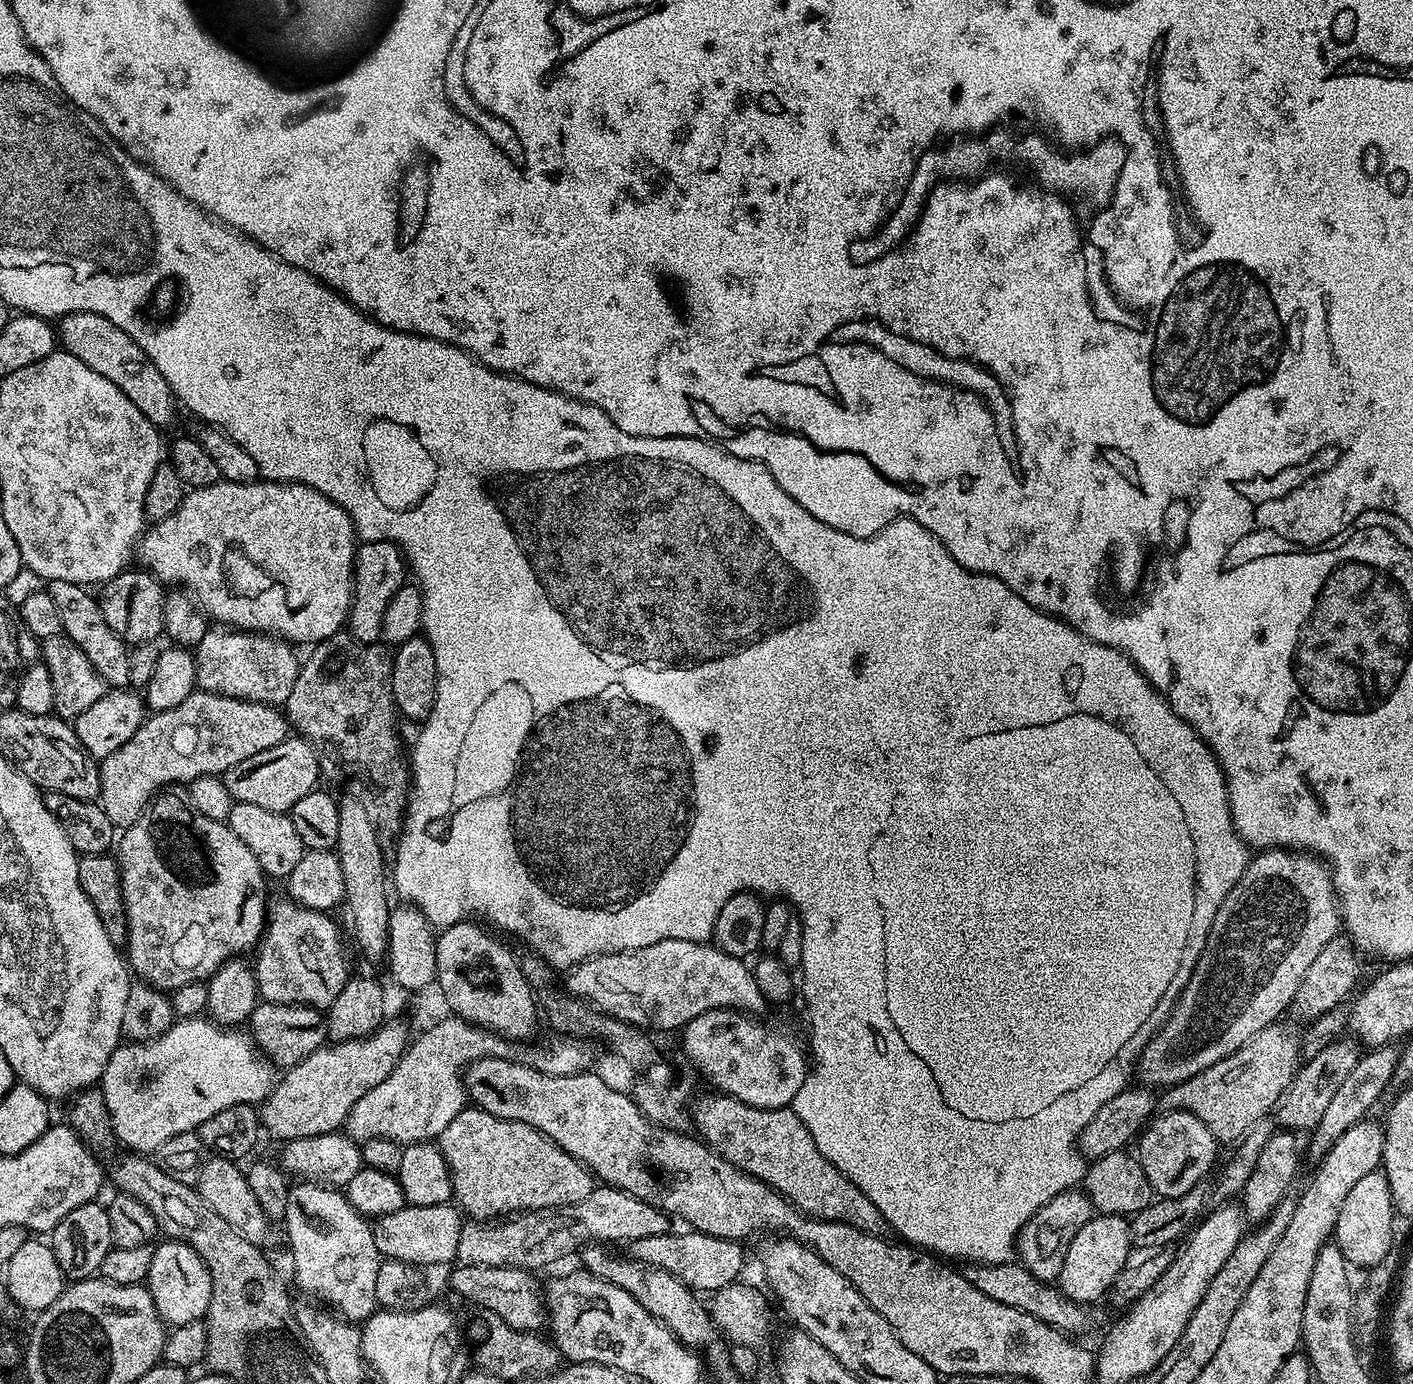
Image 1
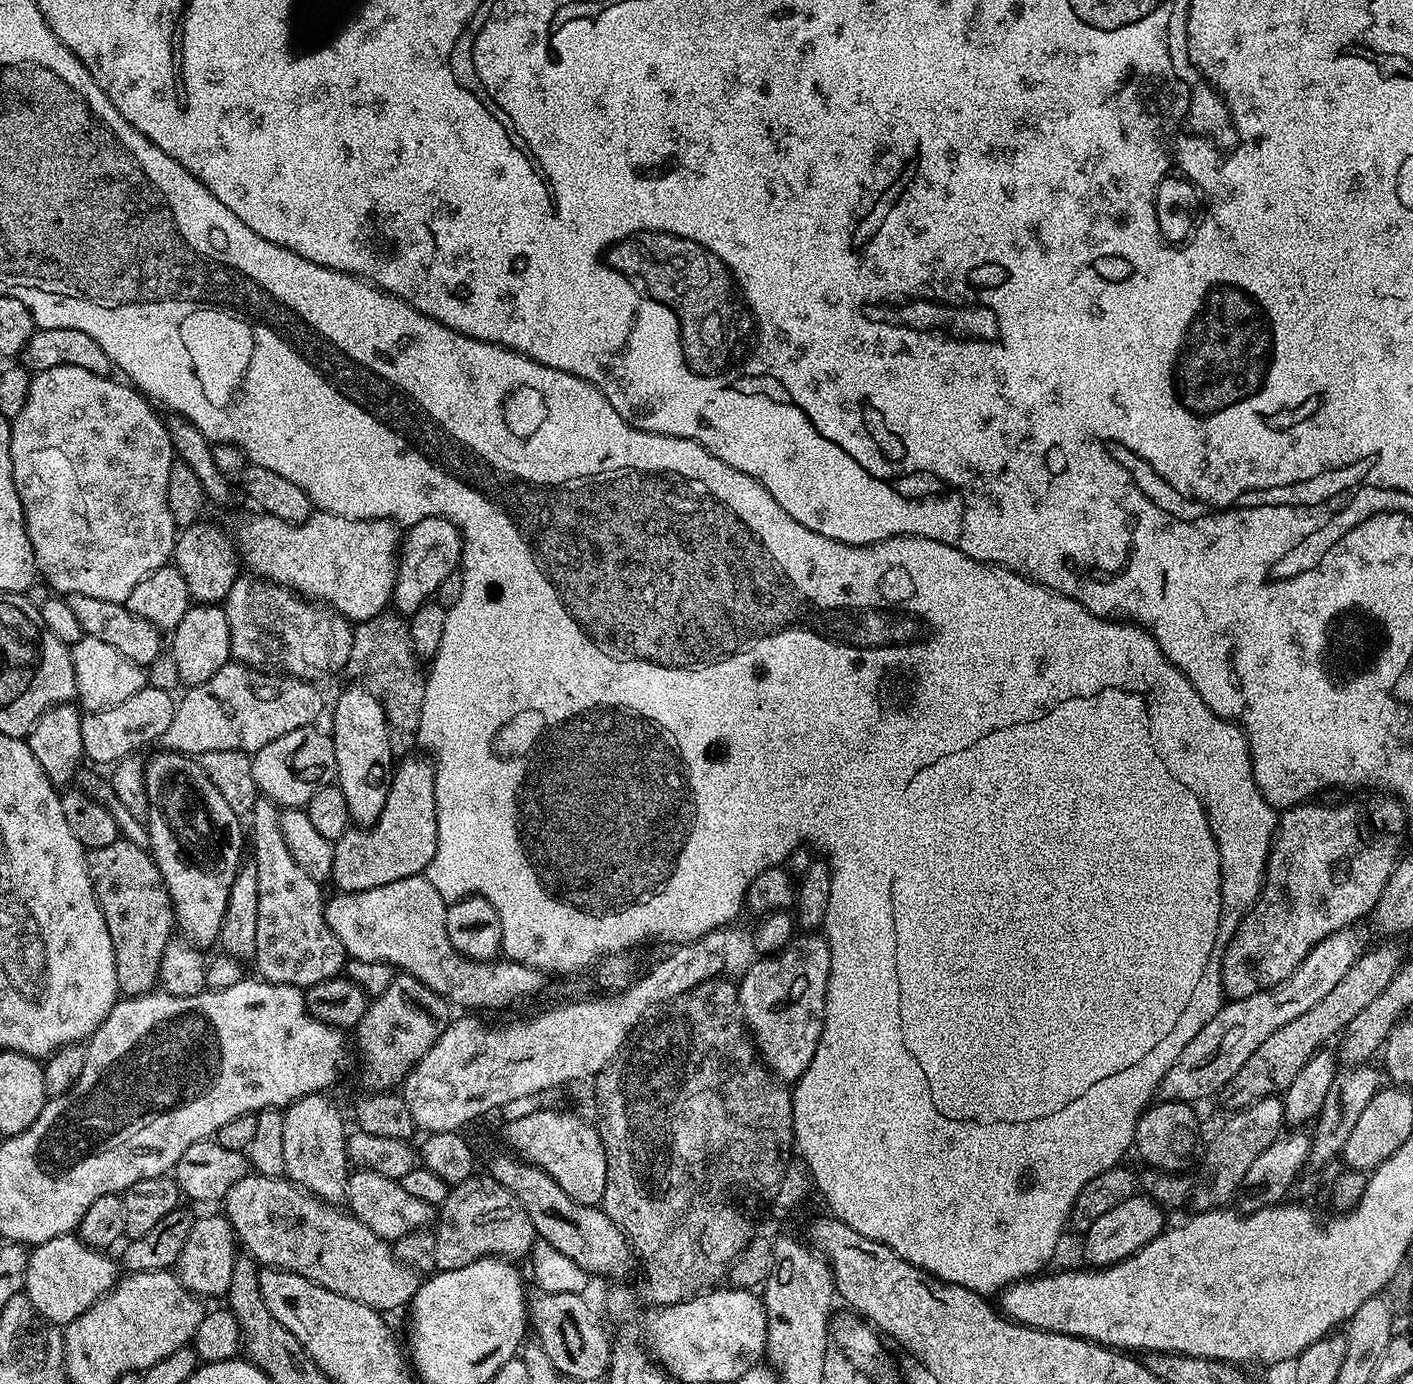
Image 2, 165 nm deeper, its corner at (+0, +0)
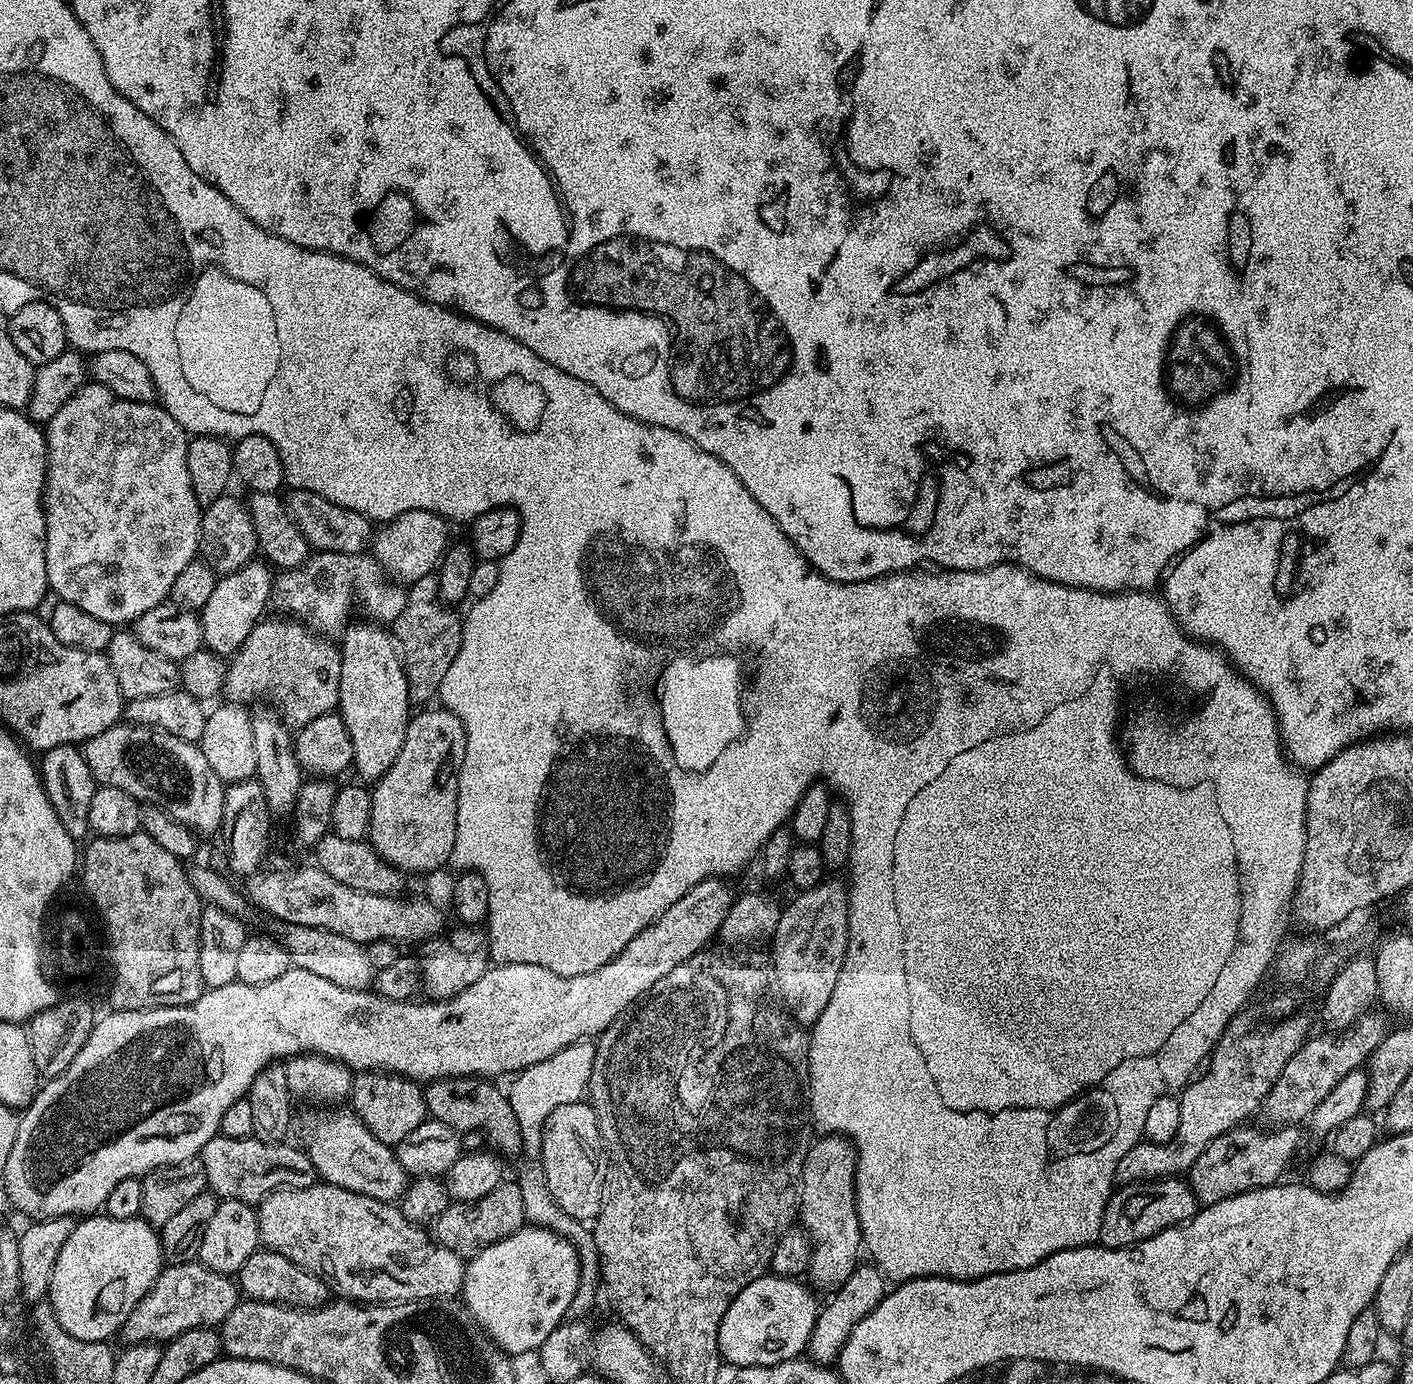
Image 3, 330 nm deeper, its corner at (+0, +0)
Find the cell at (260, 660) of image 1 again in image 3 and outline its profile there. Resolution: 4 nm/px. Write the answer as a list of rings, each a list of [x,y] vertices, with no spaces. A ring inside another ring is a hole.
[[[313,551],[302,567],[281,571],[273,579],[270,604],[284,612],[280,614],[299,620],[317,634],[340,634],[349,623],[355,600],[360,600],[375,623],[391,626],[406,606],[408,589],[391,579],[371,554]]]

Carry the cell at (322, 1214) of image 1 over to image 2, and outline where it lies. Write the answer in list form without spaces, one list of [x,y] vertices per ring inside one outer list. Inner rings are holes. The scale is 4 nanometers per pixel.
[[[324,1094],[304,1096],[283,1109],[282,1147],[286,1158],[284,1176],[297,1188],[311,1192],[324,1203],[339,1205],[348,1195],[348,1142],[344,1120],[326,1097]]]

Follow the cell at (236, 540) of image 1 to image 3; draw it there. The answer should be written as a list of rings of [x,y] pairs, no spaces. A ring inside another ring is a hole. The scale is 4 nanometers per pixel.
[[[406,510],[391,517],[385,528],[377,527],[370,541],[371,555],[391,579],[407,586],[418,578],[433,575],[439,569],[444,551],[448,548],[449,521],[430,510]]]

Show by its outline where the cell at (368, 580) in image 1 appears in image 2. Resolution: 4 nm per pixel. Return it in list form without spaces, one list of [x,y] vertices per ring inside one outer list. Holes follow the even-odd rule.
[[[427,516],[417,524],[407,525],[400,541],[396,565],[396,588],[392,591],[392,604],[397,613],[410,618],[424,604],[435,597],[446,578],[457,575],[464,553],[464,537],[445,516]]]

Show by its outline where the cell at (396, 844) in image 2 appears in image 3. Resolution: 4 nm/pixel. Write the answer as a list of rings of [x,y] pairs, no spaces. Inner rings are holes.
[[[443,706],[425,707],[411,717],[406,730],[406,742],[394,758],[394,766],[375,781],[371,789],[372,805],[368,823],[367,841],[388,864],[393,864],[405,874],[411,872],[436,872],[443,864],[447,865],[454,850],[456,833],[456,811],[458,810],[458,771],[466,754],[466,734],[462,722]]]

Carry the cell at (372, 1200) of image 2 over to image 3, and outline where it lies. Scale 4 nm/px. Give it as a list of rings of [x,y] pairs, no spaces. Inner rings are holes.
[[[344,1106],[324,1110],[308,1132],[306,1151],[316,1167],[317,1177],[325,1184],[342,1186],[354,1194],[366,1194],[389,1202],[399,1201],[410,1177],[397,1162],[395,1151],[384,1144],[356,1117],[356,1113]]]

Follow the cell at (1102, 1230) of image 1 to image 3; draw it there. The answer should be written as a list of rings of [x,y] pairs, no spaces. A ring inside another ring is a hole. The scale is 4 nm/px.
[[[1165,1178],[1125,1184],[1117,1187],[1108,1200],[1099,1243],[1105,1248],[1131,1248],[1162,1230],[1173,1228],[1175,1224],[1185,1224],[1197,1211],[1196,1196],[1187,1179]]]

